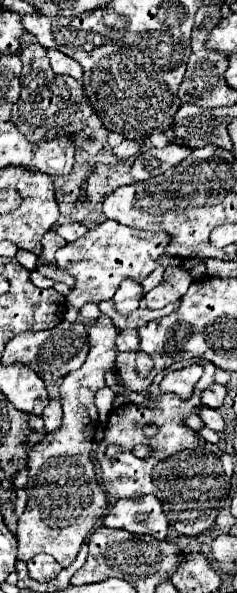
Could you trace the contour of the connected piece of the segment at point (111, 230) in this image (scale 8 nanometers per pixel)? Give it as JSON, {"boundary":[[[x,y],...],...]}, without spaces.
{"boundary":[[[105,220],[95,228],[87,230],[85,236],[55,252],[57,268],[69,272],[75,278],[75,286],[67,296],[67,304],[81,308],[85,302],[99,304],[103,300],[111,300],[123,280],[131,278],[135,282],[141,282],[157,266],[179,266],[181,258],[169,256],[165,252],[165,244],[169,242],[171,236],[165,232],[145,232],[129,228],[115,220]]]}

